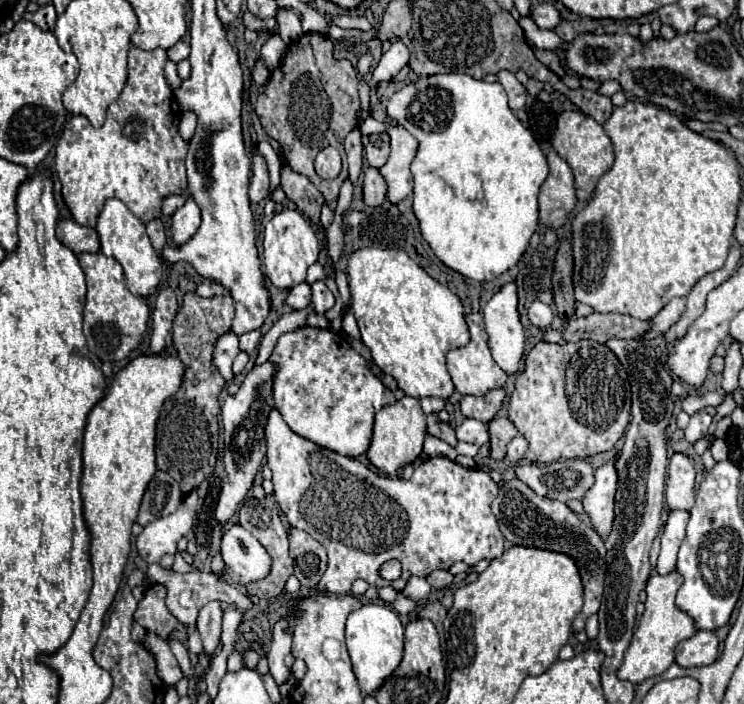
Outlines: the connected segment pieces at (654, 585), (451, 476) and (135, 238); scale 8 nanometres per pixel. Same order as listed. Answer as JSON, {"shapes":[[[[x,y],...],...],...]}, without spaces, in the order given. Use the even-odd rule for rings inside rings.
{"shapes":[[[[670,572],[666,576],[652,576],[646,586],[646,610],[638,620],[638,628],[634,630],[632,642],[624,654],[624,662],[618,670],[618,678],[628,680],[632,684],[642,684],[646,678],[654,678],[670,668],[674,664],[674,648],[678,642],[690,638],[696,628],[692,624],[692,618],[680,612],[674,604],[676,592],[682,586],[682,576],[678,572]]],[[[276,408],[270,410],[266,422],[266,444],[266,460],[274,474],[274,496],[286,514],[288,524],[292,528],[302,528],[328,550],[328,570],[318,582],[318,588],[326,594],[350,592],[356,578],[362,578],[376,588],[392,586],[400,592],[412,576],[428,576],[434,570],[448,570],[458,560],[476,566],[484,558],[494,560],[504,554],[504,536],[500,534],[498,522],[490,512],[498,486],[482,470],[466,470],[446,456],[436,456],[422,462],[410,480],[380,476],[356,458],[336,454],[294,434]],[[392,558],[402,564],[402,576],[394,582],[386,582],[380,576],[380,568]]],[[[110,198],[110,200],[106,200],[104,210],[98,216],[96,232],[100,236],[100,250],[106,256],[112,256],[122,264],[126,288],[136,296],[154,294],[160,284],[160,278],[162,278],[162,262],[150,244],[144,224],[118,198]]]]}

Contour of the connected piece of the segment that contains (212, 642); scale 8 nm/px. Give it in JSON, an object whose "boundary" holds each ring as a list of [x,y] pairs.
{"boundary":[[[208,602],[197,617],[197,630],[202,636],[206,654],[212,654],[220,644],[222,632],[222,608],[220,602]]]}

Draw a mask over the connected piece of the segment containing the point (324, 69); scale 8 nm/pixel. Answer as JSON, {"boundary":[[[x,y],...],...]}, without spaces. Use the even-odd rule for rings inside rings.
{"boundary":[[[302,34],[296,42],[288,46],[286,58],[270,74],[264,92],[258,96],[256,114],[260,118],[266,134],[276,140],[286,154],[288,166],[312,180],[312,184],[322,192],[328,204],[338,200],[340,184],[348,178],[348,164],[344,154],[344,136],[358,124],[356,114],[360,108],[358,98],[358,72],[350,60],[338,60],[332,56],[334,44],[322,34]],[[334,146],[340,150],[344,160],[344,170],[334,180],[322,180],[314,172],[314,158],[318,150]]]}

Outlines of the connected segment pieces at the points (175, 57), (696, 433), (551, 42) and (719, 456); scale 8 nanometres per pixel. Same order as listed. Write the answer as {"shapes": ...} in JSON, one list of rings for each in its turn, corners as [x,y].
{"shapes":[[[[184,40],[176,42],[176,44],[168,50],[168,58],[170,58],[172,62],[182,62],[182,60],[186,60],[188,56],[190,56],[190,44],[184,42]]],[[[698,412],[698,414],[694,414],[694,416],[690,418],[688,428],[686,428],[686,440],[688,440],[690,444],[694,444],[696,440],[704,438],[704,436],[708,434],[710,422],[712,422],[712,416],[710,416],[708,412]]],[[[528,16],[520,18],[520,26],[526,34],[526,38],[536,46],[536,48],[544,48],[544,50],[554,50],[554,48],[562,48],[562,40],[558,38],[558,34],[554,30],[542,30],[538,28]]],[[[715,438],[710,449],[716,462],[728,459],[728,447],[723,439]]]]}

